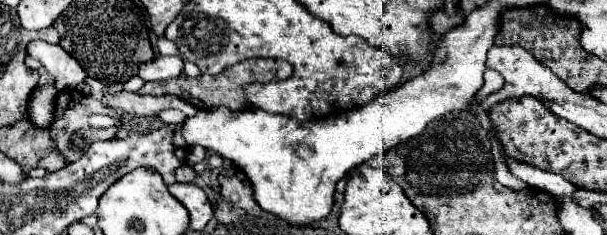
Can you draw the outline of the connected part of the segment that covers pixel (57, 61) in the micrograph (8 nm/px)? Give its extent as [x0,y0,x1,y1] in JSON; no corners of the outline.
[27,40,87,90]

